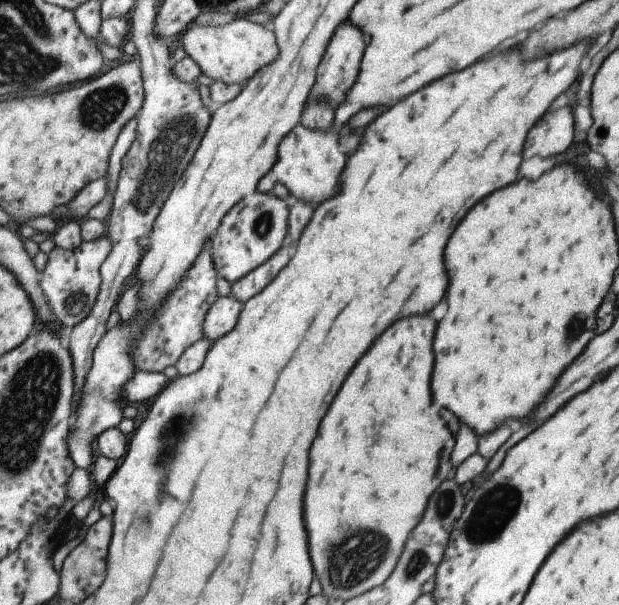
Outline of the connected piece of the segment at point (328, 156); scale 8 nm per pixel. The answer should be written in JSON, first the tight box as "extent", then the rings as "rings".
{"extent":[272,103,361,204],"rings":[[[342,103],[335,109],[335,124],[329,131],[319,131],[297,125],[279,145],[277,164],[272,168],[276,181],[282,183],[289,192],[289,198],[297,198],[309,204],[321,204],[333,196],[337,196],[341,186],[341,174],[347,166],[347,156],[339,144],[337,136],[339,128],[350,122],[356,113],[360,112],[361,104]]]}

